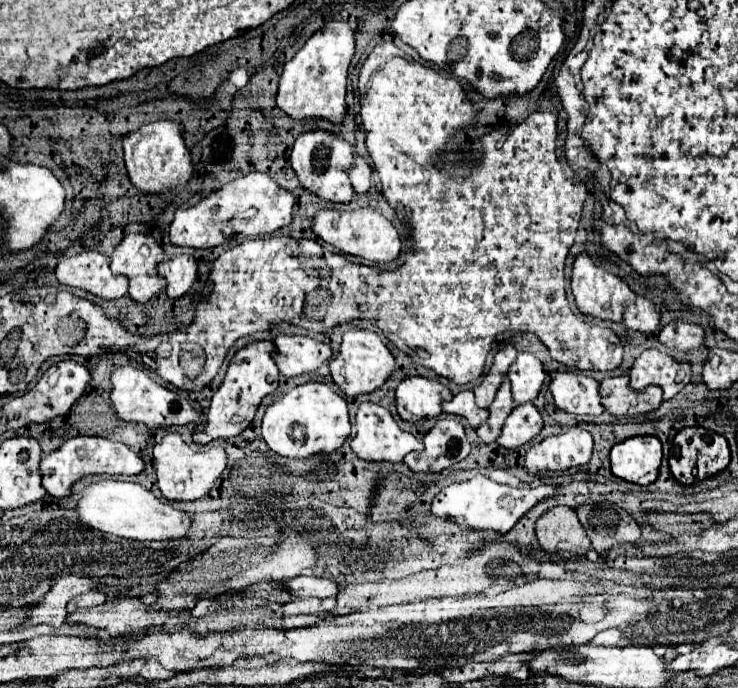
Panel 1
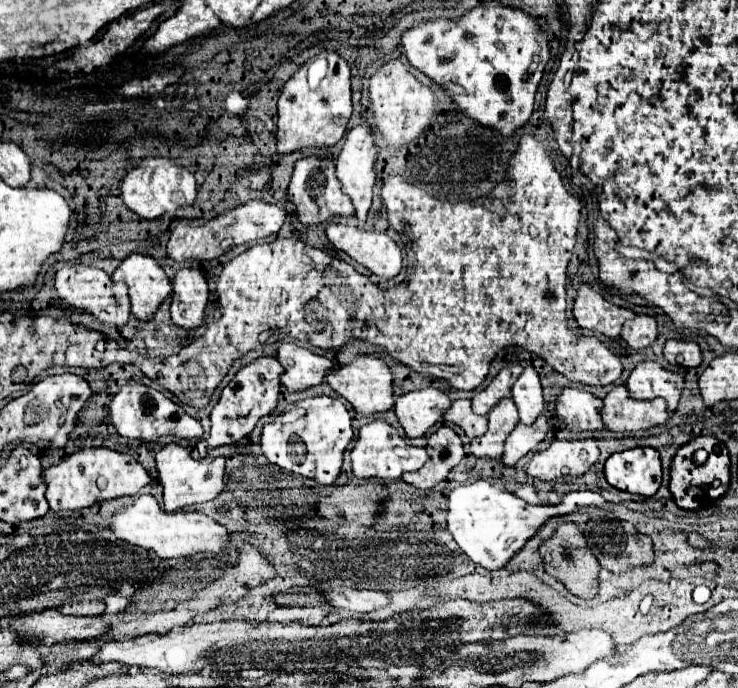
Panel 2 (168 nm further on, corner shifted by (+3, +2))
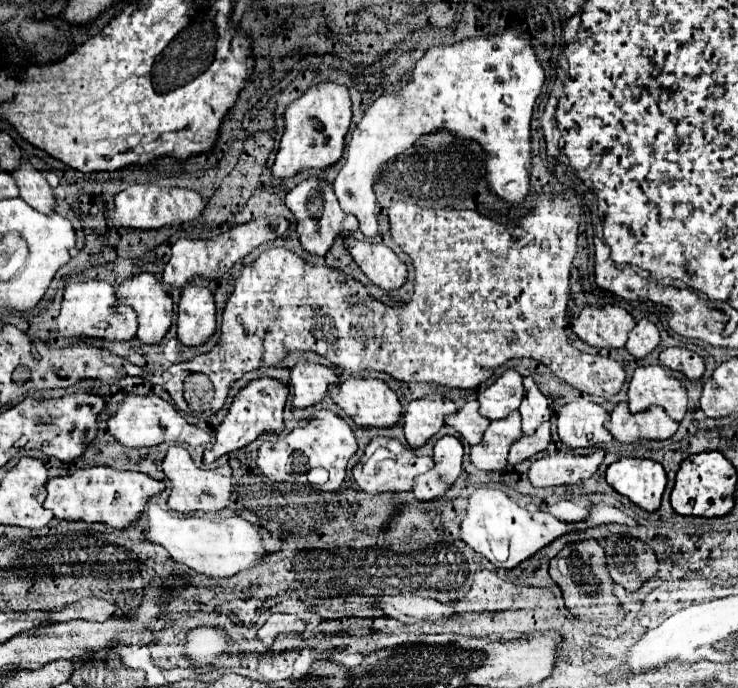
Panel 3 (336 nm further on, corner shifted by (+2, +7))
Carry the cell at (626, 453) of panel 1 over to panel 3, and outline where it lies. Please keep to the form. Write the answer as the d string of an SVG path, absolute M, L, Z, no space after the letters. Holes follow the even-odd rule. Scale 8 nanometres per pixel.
M621 458L619 462L611 464L607 468L607 482L609 486L627 496L635 506L647 510L647 512L655 512L661 506L661 496L665 492L665 484L667 484L667 474L663 470L661 464L653 462L653 460L645 460L645 458Z

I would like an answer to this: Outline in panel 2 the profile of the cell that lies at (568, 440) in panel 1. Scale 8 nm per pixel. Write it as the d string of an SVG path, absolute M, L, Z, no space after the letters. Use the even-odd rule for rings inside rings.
M554 439L548 449L538 451L532 457L526 473L542 481L554 481L564 475L582 475L598 461L598 455L594 439Z

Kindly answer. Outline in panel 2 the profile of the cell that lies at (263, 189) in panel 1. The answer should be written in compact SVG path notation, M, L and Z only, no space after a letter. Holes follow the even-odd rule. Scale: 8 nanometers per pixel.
M248 201L248 203L234 205L232 209L216 215L214 219L206 221L204 225L190 225L190 223L186 223L186 219L182 219L184 223L178 223L170 235L168 257L172 257L174 261L214 259L214 257L220 257L222 253L230 251L234 245L258 241L258 239L278 233L284 219L286 219L286 209L278 207L276 203L268 203L268 201Z

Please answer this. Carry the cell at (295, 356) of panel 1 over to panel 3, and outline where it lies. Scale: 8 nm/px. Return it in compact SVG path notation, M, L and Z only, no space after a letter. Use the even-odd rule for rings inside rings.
M299 362L291 370L291 386L293 386L293 406L295 408L309 408L319 404L329 386L337 386L337 374L321 364Z

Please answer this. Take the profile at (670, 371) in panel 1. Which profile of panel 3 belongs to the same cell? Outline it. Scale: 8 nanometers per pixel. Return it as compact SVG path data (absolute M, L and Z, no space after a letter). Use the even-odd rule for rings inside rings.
M639 366L629 382L627 404L633 414L661 406L675 422L681 422L687 412L687 392L665 368Z

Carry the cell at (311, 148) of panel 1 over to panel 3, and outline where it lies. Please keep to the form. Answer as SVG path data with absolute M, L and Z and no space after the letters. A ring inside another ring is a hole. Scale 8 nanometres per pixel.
M309 178L305 182L301 182L299 186L295 186L289 194L287 194L287 208L293 212L295 220L297 220L297 238L301 242L301 248L305 252L309 252L311 256L319 256L325 258L325 254L331 250L333 242L337 236L347 236L355 230L359 230L359 222L353 216L347 216L339 202L337 196L333 192L333 186L317 180L317 178Z

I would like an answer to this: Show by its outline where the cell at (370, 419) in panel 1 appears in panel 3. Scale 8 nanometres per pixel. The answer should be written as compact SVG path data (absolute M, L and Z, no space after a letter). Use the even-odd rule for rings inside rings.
M373 438L367 446L363 458L353 468L353 478L367 494L383 494L383 492L409 492L413 490L413 482L419 474L425 474L433 468L433 458L429 456L417 456L415 450L405 448L399 440L393 438Z

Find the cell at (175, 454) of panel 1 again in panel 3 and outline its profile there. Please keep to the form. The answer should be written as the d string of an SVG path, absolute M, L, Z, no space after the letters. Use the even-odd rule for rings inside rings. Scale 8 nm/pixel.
M171 446L163 460L163 472L171 480L171 494L169 494L169 502L167 502L171 510L175 510L179 514L189 514L195 510L219 512L229 506L231 472L233 472L229 466L221 466L221 468L213 468L213 470L197 468L185 448Z

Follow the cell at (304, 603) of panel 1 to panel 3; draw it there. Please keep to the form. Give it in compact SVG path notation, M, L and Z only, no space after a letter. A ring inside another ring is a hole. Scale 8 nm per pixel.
M271 614L269 620L257 632L257 638L269 648L277 636L291 632L295 634L305 632L305 622L299 620L295 614Z

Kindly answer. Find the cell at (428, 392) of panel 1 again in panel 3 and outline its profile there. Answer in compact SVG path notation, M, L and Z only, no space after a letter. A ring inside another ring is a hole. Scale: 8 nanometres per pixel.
M427 394L419 400L413 400L407 406L407 414L405 414L405 438L409 442L409 446L421 448L431 436L435 436L439 432L439 428L443 426L443 418L447 414L455 414L457 406L437 394Z

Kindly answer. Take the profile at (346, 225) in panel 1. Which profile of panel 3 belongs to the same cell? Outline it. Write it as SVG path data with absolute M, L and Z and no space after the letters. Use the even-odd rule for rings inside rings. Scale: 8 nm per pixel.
M347 238L347 248L355 264L363 270L363 274L371 280L371 284L387 292L399 290L405 284L407 280L405 264L401 264L397 254L383 242L371 244Z

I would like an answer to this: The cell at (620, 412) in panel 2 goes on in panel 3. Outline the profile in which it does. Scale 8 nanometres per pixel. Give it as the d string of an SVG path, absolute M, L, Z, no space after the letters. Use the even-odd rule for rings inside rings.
M621 402L611 412L609 432L621 444L633 444L637 440L667 440L677 432L677 422L657 406L647 412L629 414L627 402Z

